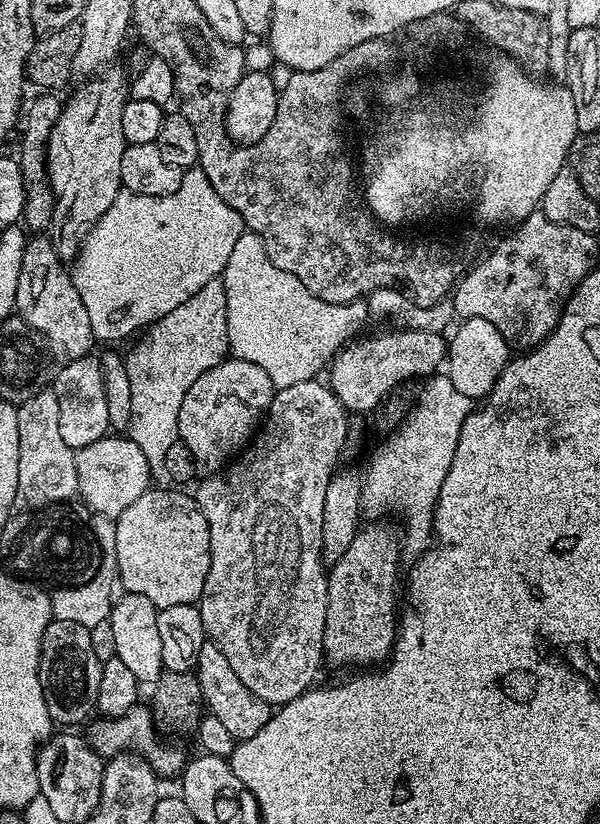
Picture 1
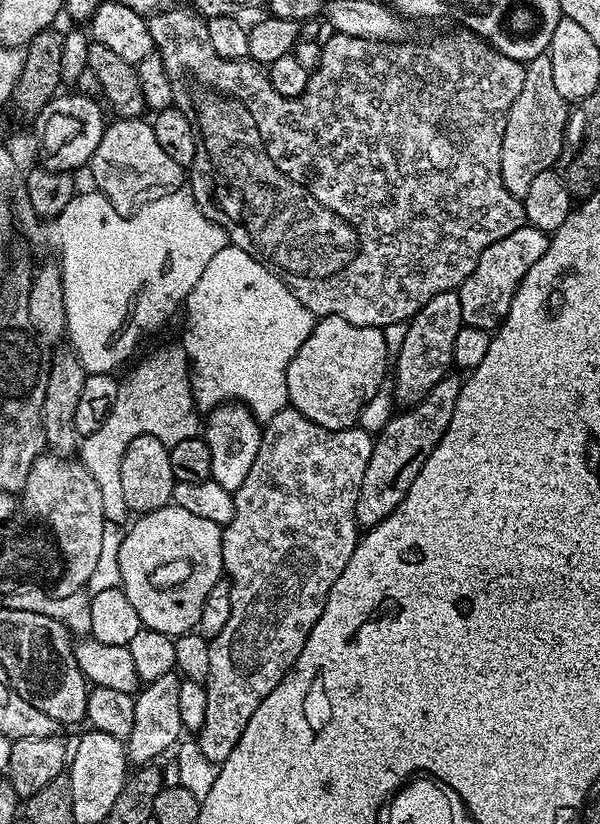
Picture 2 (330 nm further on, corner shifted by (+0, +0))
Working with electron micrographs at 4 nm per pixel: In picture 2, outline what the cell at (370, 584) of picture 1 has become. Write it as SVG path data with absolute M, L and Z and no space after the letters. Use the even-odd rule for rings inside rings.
M456 374L445 376L438 386L434 386L434 390L430 390L430 394L426 394L426 398L411 405L410 410L397 411L375 437L356 503L356 522L361 529L367 530L381 524L399 506L402 498L406 498L410 482L418 478L418 470L422 470L426 458L430 458L434 446L438 446L442 434L446 434L450 418L454 418L461 383L461 377L456 377Z

